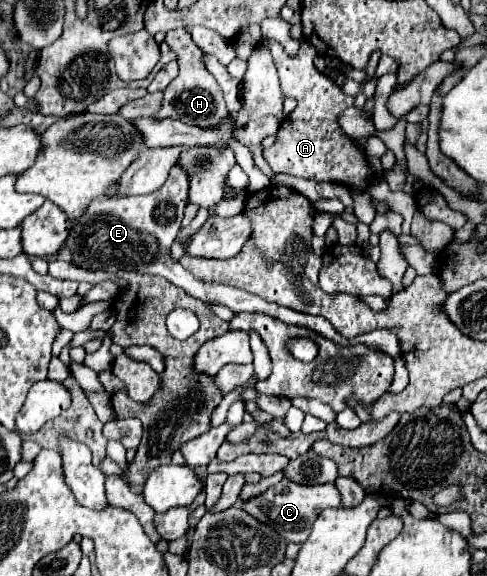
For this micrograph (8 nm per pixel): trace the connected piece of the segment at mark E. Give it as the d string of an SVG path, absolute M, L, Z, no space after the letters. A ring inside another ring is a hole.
M175 164L169 172L167 182L145 196L121 196L121 198L95 198L85 214L71 222L69 238L65 240L65 246L71 252L71 260L79 268L89 270L131 270L139 274L155 274L163 276L175 286L183 288L189 296L199 298L205 304L221 304L237 312L261 312L267 316L273 316L277 320L283 320L285 324L303 326L305 314L293 312L289 308L281 308L277 304L269 304L245 290L227 286L227 284L215 284L205 282L189 274L183 266L171 260L171 244L181 228L183 210L189 200L189 174Z

